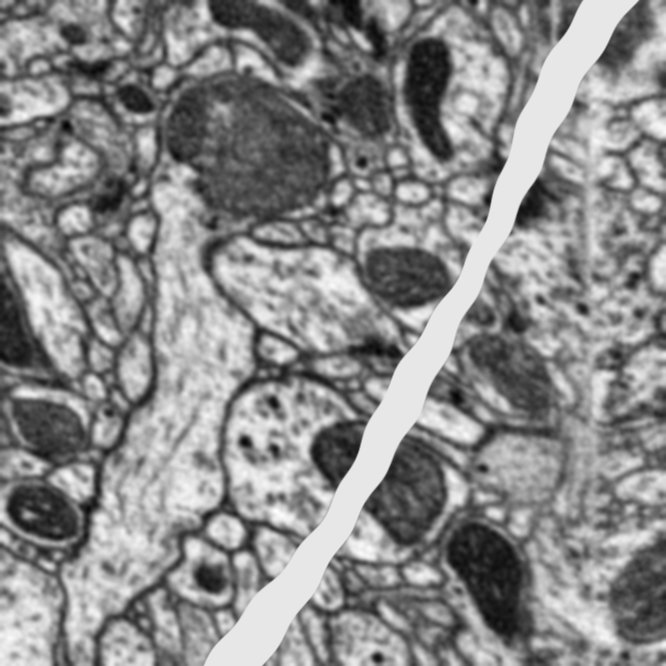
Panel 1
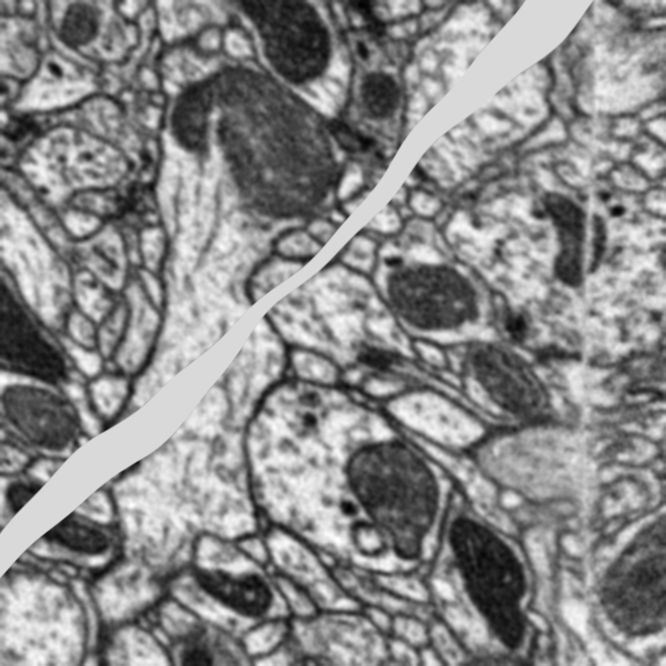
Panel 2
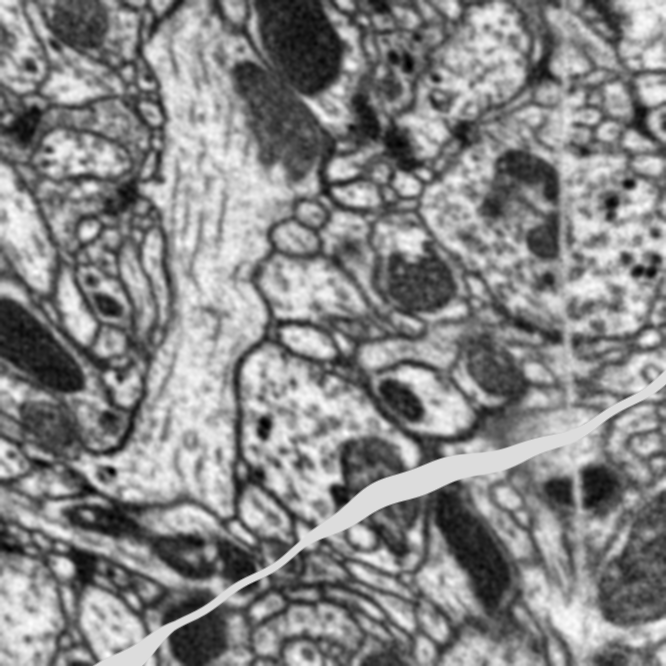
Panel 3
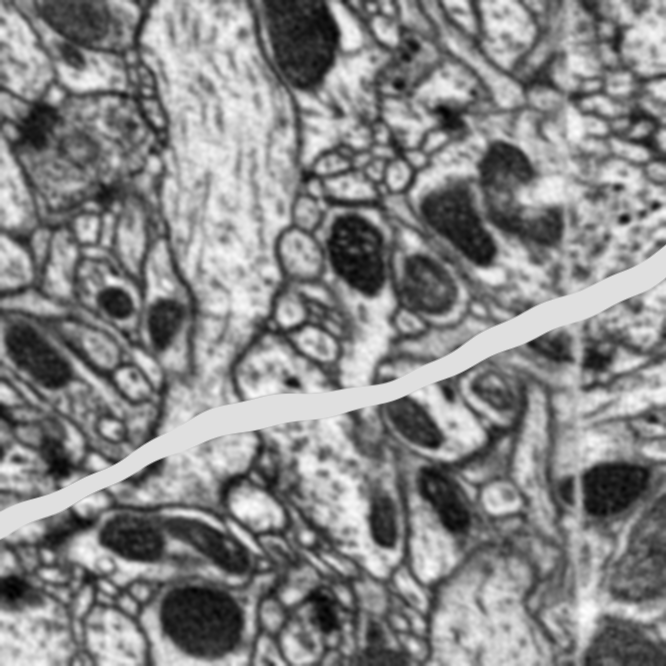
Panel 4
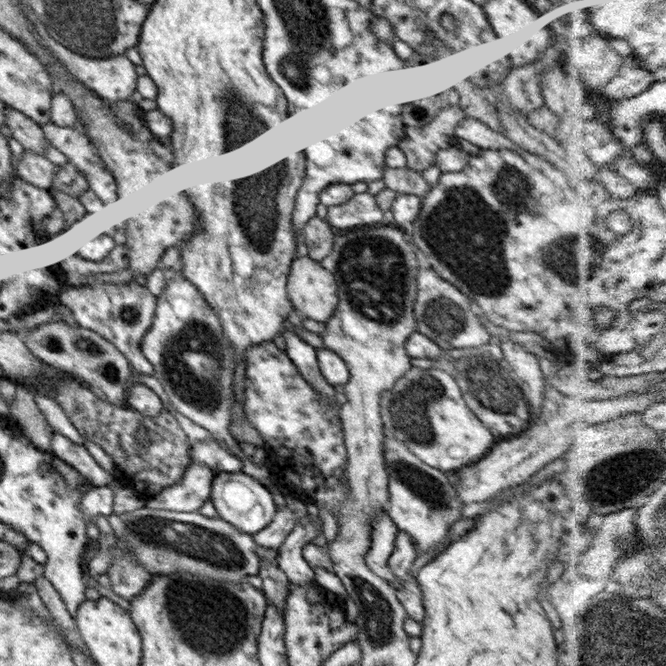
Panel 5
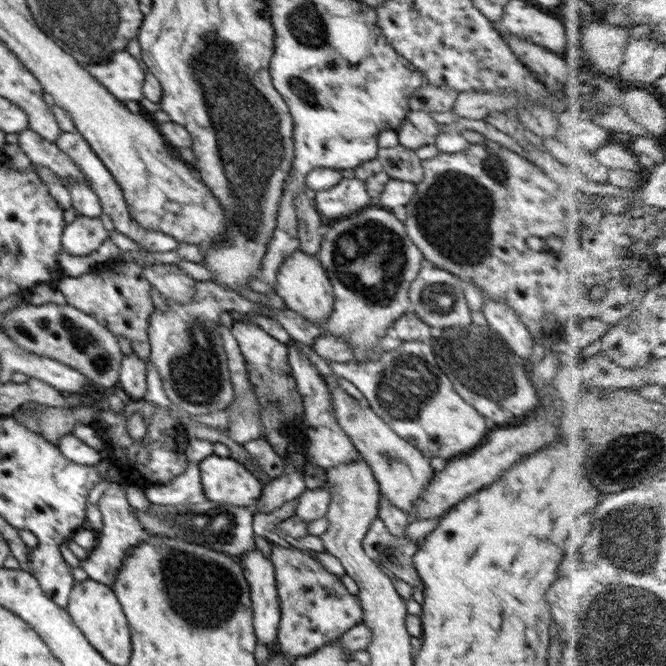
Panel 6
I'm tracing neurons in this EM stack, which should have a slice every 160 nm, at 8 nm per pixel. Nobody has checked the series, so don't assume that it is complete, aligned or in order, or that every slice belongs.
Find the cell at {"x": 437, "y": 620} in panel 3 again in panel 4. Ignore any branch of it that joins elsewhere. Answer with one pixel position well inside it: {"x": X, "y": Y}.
{"x": 417, "y": 596}

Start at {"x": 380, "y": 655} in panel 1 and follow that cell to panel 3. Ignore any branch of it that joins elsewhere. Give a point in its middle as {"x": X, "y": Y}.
{"x": 334, "y": 622}

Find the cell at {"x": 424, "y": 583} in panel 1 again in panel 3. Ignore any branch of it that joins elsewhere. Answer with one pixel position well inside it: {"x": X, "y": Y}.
{"x": 368, "y": 575}

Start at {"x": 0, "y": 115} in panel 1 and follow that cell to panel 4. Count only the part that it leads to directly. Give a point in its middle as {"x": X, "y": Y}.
{"x": 80, "y": 71}

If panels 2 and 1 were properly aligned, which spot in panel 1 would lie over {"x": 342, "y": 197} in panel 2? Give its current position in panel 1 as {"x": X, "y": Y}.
{"x": 332, "y": 193}

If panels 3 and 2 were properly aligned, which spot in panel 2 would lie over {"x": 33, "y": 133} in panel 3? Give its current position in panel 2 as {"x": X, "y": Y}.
{"x": 29, "y": 133}

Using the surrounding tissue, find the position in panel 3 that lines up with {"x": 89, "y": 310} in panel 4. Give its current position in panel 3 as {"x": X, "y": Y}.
{"x": 87, "y": 309}

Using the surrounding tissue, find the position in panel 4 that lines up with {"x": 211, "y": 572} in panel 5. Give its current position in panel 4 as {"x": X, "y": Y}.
{"x": 206, "y": 562}

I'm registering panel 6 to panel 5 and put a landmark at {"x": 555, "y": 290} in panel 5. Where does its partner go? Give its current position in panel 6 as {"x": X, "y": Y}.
{"x": 545, "y": 269}

